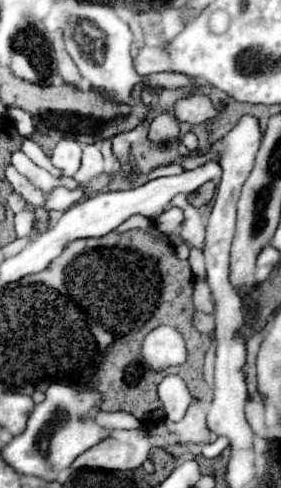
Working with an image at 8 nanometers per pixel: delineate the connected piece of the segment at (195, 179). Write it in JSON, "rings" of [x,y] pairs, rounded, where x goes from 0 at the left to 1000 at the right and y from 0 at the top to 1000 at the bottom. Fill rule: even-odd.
{"rings":[[[737,330],[730,338],[687,346],[687,350],[658,350],[630,363],[566,363],[566,367],[544,367],[502,383],[480,383],[480,387],[452,387],[452,391],[388,391],[388,395],[345,395],[331,404],[310,404],[281,416],[267,416],[260,424],[246,424],[217,453],[203,457],[196,469],[181,469],[181,482],[203,482],[217,486],[217,506],[246,502],[253,494],[267,490],[302,490],[302,486],[367,486],[395,473],[409,473],[438,453],[452,453],[466,441],[509,441],[537,453],[552,453],[580,432],[587,424],[601,420],[601,412],[630,400],[630,395],[687,395],[694,387],[708,387],[722,375],[737,371],[765,371],[765,367],[786,367],[786,338],[772,330]]]}

